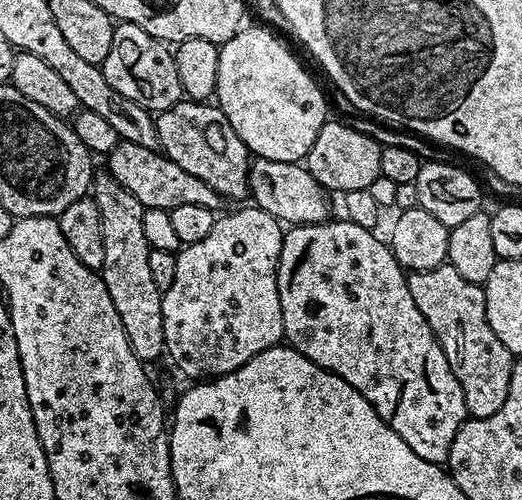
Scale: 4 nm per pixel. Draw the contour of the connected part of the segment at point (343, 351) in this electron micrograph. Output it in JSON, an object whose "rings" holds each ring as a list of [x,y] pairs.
{"rings":[[[344,217],[338,219],[338,223],[326,221],[311,225],[293,225],[284,232],[279,253],[279,265],[277,266],[277,288],[279,289],[279,305],[283,309],[284,338],[287,340],[288,346],[303,353],[303,357],[315,361],[315,365],[319,365],[339,377],[343,377],[343,381],[347,381],[347,385],[351,385],[360,395],[367,397],[367,401],[379,413],[381,420],[391,429],[395,429],[395,433],[399,433],[399,437],[403,437],[403,441],[407,441],[407,445],[411,445],[411,449],[415,453],[419,453],[419,457],[423,457],[423,461],[438,465],[444,464],[451,453],[451,441],[455,441],[455,433],[459,433],[459,429],[465,424],[467,418],[463,389],[459,385],[455,373],[451,373],[451,365],[447,365],[447,357],[443,353],[439,341],[431,333],[431,325],[427,325],[423,313],[419,313],[419,305],[415,305],[415,297],[411,297],[407,272],[393,256],[392,247],[384,238],[376,239],[376,234],[363,229],[363,225],[350,223]]]}

